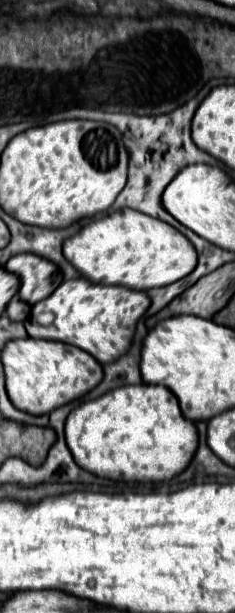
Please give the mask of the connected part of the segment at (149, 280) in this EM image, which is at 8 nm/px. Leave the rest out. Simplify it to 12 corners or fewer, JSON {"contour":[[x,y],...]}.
{"contour":[[134,209],[92,221],[64,257],[92,283],[148,291],[192,273],[194,245]]}

